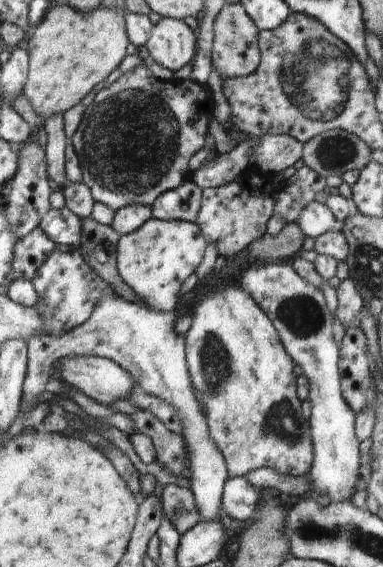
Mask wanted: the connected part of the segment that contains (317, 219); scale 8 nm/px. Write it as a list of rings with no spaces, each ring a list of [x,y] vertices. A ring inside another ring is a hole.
[[[315,201],[304,206],[303,213],[296,222],[305,237],[312,237],[312,239],[339,228],[331,209],[328,209],[326,204]]]

